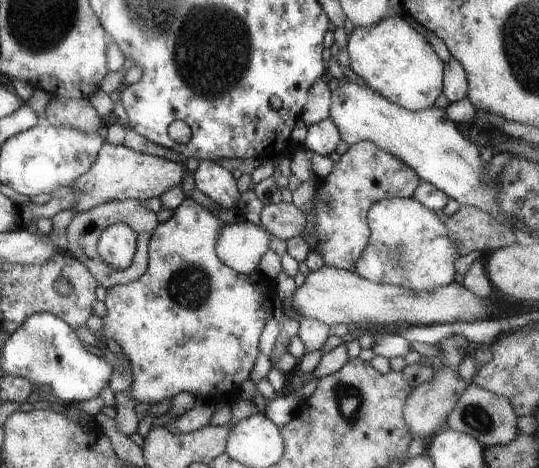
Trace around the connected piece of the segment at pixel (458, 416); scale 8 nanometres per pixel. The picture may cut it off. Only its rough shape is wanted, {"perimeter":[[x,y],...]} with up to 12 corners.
{"perimeter":[[469,383],[444,425],[482,448],[520,433],[507,398]]}

